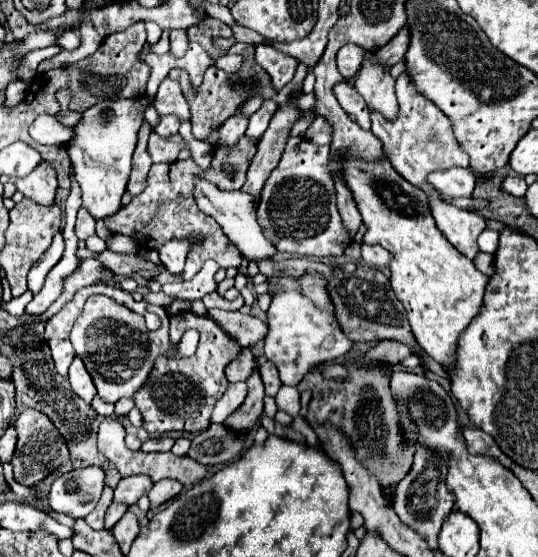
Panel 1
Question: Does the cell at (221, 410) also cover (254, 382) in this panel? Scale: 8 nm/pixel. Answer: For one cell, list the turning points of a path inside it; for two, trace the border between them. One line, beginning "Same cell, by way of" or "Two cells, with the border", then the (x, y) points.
Two cells, with the border (224, 423), (224, 420), (226, 420), (226, 418), (233, 411), (236, 411), (243, 404), (245, 397), (248, 395), (248, 387), (246, 381)

